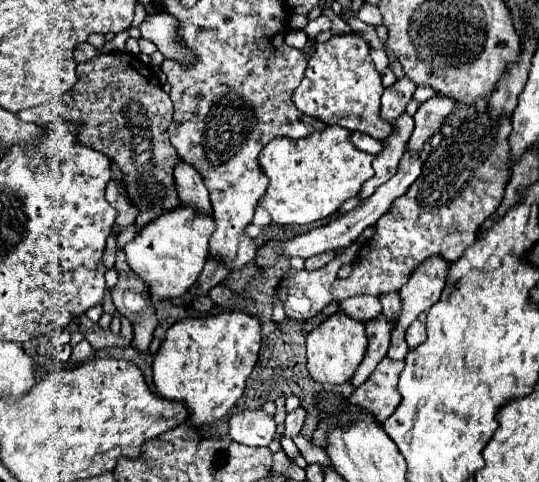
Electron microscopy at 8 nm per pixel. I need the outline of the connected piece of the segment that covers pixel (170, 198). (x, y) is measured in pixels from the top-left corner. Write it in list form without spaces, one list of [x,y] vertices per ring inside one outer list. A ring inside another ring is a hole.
[[[116,51],[116,53],[98,53],[94,59],[80,63],[76,67],[76,75],[78,75],[78,81],[74,89],[70,89],[68,93],[64,93],[62,97],[54,101],[24,109],[18,113],[18,117],[22,121],[30,121],[40,127],[48,127],[50,123],[56,123],[60,119],[76,125],[78,141],[86,147],[92,147],[104,153],[124,173],[126,195],[132,201],[132,205],[138,207],[136,221],[154,221],[160,213],[180,207],[180,197],[178,197],[178,189],[174,181],[174,167],[182,161],[182,157],[176,153],[166,133],[172,121],[172,101],[168,93],[160,87],[156,73],[148,65],[142,65],[138,57],[124,51],[122,53]]]

